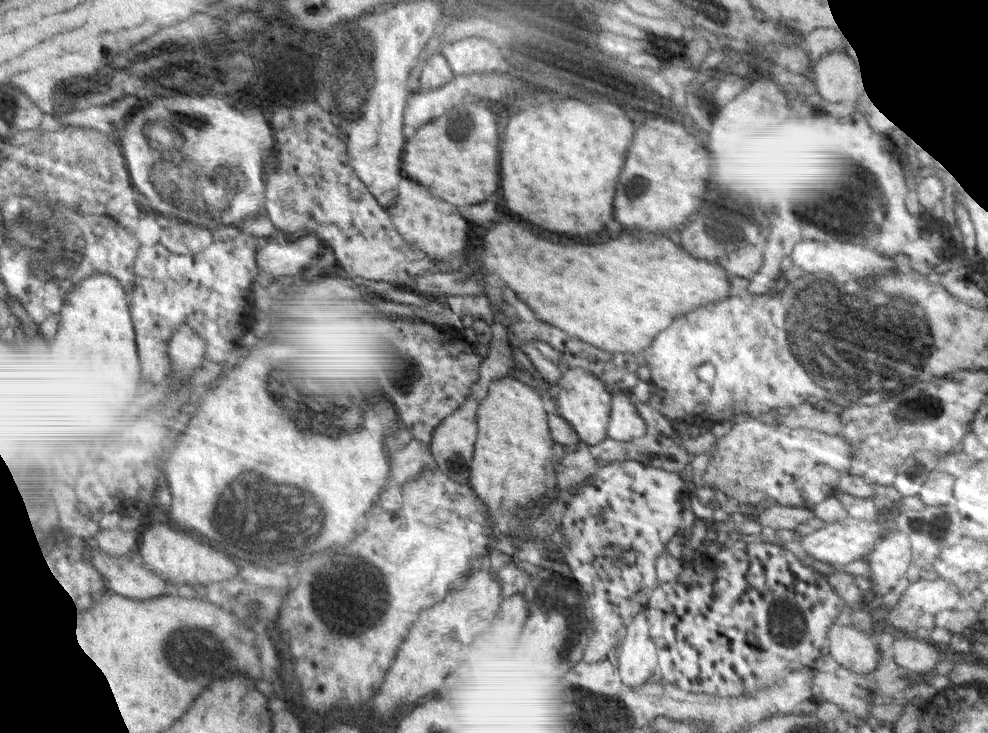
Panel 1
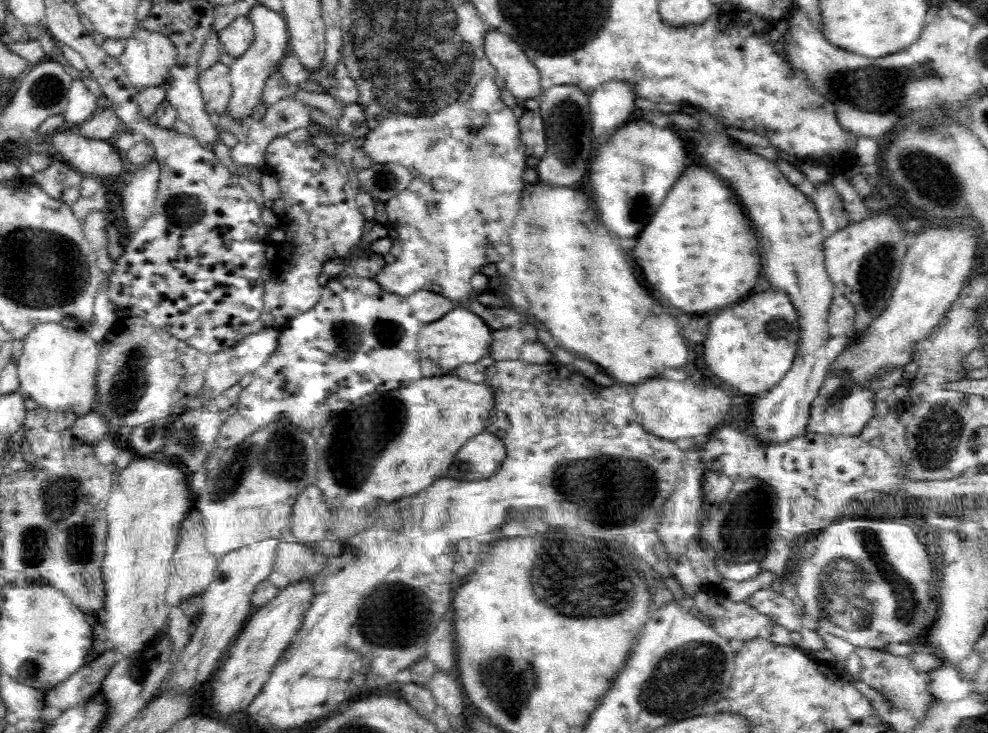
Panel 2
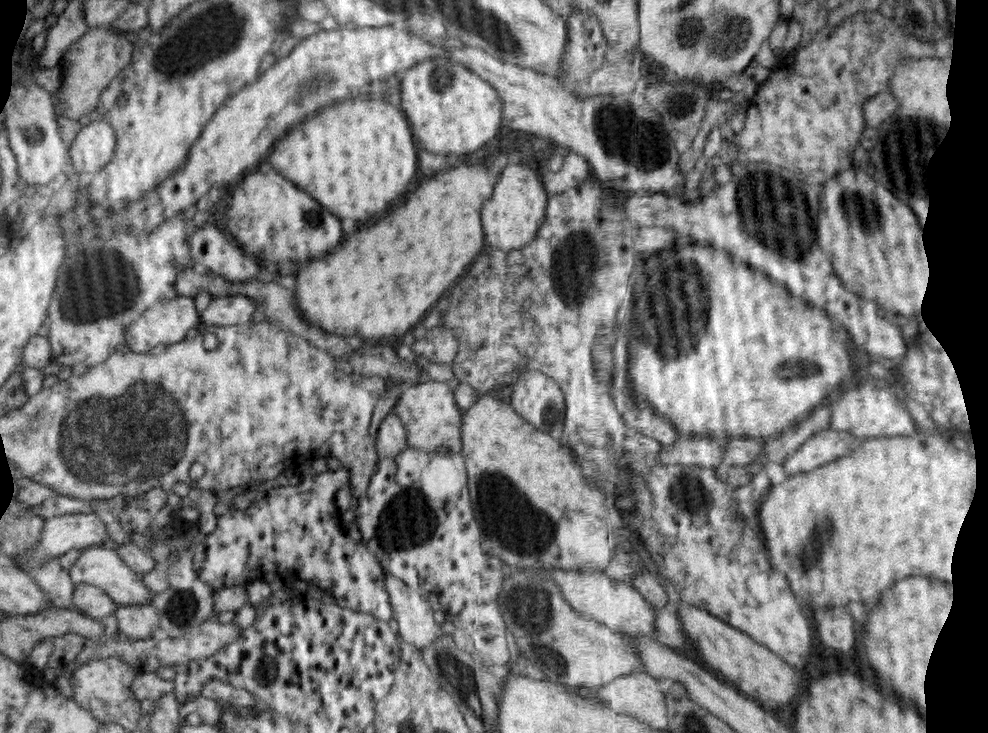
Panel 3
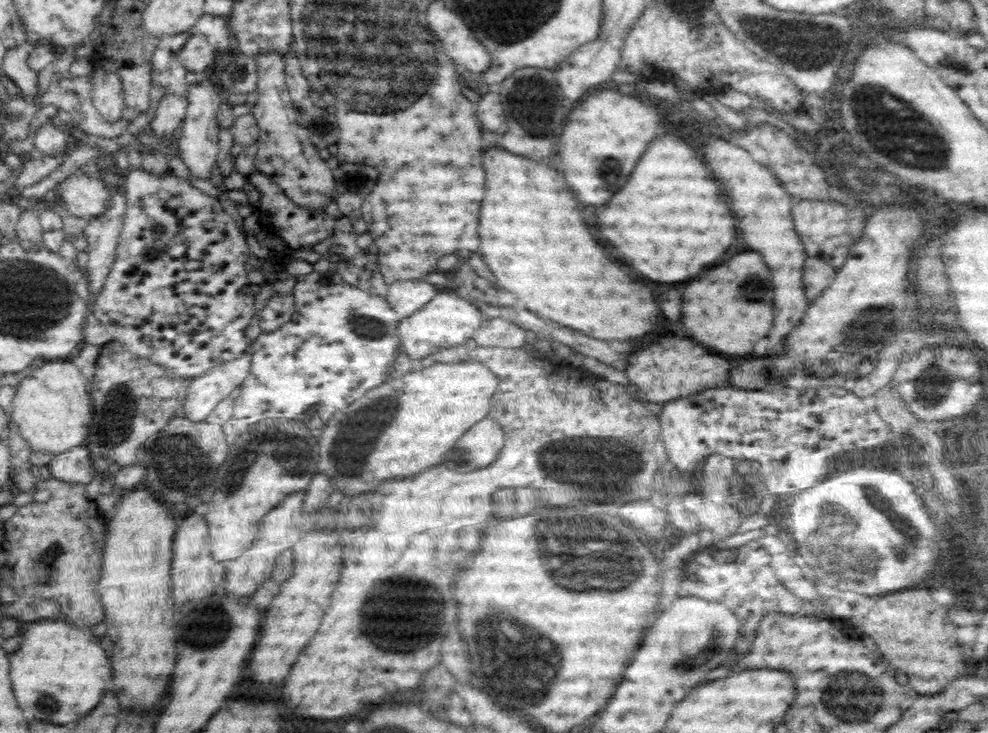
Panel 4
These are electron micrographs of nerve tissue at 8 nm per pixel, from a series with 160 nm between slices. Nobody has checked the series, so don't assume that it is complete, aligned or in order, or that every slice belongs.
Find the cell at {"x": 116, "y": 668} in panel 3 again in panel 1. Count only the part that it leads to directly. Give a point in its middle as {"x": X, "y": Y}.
{"x": 922, "y": 596}

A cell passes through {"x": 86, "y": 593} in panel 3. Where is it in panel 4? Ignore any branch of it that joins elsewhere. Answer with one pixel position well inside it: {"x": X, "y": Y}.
{"x": 198, "y": 55}

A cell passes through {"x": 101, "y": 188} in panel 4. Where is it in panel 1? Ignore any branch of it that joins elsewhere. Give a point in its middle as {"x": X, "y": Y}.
{"x": 853, "y": 649}

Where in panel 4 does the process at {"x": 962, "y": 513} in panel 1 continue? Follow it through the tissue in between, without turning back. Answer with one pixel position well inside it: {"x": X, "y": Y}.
{"x": 178, "y": 3}

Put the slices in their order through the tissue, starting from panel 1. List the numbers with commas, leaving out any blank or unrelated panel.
1, 4, 2, 3

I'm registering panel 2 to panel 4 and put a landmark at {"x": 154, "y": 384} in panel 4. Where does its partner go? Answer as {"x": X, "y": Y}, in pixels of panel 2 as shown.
{"x": 166, "y": 369}

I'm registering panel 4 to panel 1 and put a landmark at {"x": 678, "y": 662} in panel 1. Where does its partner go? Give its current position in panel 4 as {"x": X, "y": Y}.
{"x": 177, "y": 369}

